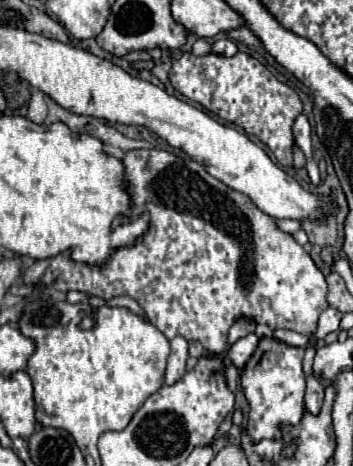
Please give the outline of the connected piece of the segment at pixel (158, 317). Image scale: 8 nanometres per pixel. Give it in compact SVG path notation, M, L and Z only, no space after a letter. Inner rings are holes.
M164 149L128 151L124 167L134 215L144 211L152 215L148 233L142 235L132 249L118 249L106 267L82 267L82 263L74 263L70 255L34 261L22 273L24 283L44 283L58 291L76 289L106 301L128 295L140 303L150 323L154 323L168 339L182 335L186 341L200 341L212 353L220 353L226 347L228 329L238 317L252 317L256 323L264 323L270 329L284 327L302 335L316 333L318 317L328 307L324 273L294 237L280 231L266 213L246 199L246 195L212 177L200 163L176 157Z

